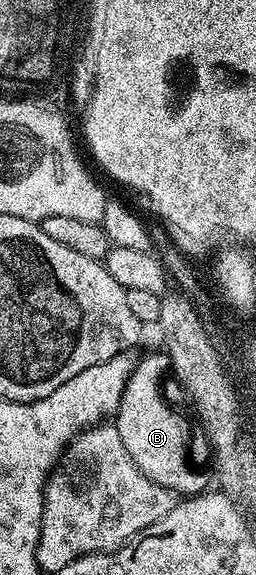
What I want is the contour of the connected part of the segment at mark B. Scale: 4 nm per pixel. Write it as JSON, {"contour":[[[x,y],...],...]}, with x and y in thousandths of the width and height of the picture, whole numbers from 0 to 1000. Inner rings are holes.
{"contour":[[[645,610],[582,614],[555,628],[547,623],[480,680],[449,737],[480,777],[496,777],[496,791],[512,791],[527,812],[543,812],[574,833],[684,861],[766,861],[820,849],[824,830],[813,821],[781,823],[738,810],[738,739],[719,722],[688,718],[629,685],[629,654],[660,647],[660,619]]]}

